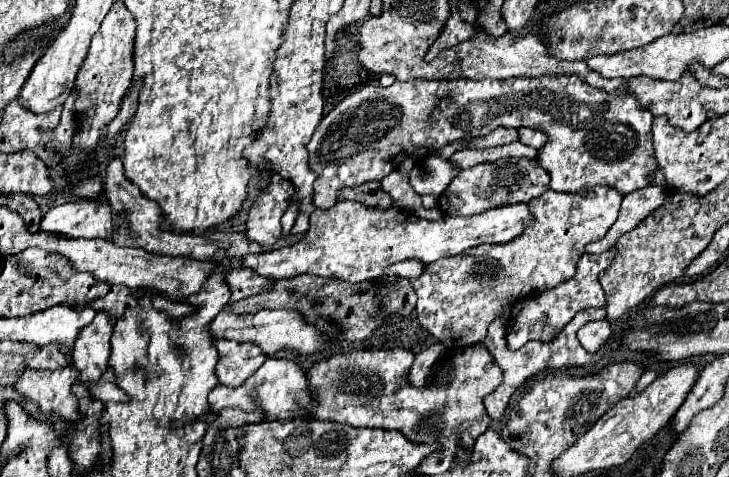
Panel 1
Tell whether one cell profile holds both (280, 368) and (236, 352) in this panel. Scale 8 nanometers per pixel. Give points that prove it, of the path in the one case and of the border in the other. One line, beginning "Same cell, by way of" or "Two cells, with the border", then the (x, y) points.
Two cells, with the border (219, 384), (233, 388), (244, 385), (262, 367), (267, 356)

